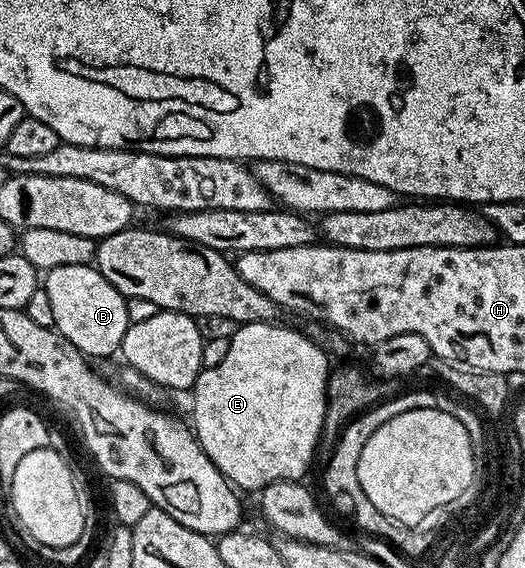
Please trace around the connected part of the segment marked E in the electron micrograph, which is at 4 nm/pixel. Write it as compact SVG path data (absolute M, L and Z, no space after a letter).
M276 321L239 324L228 340L226 357L218 365L204 367L190 392L190 427L200 448L233 488L241 492L259 493L278 481L303 480L308 466L314 463L316 445L324 427L330 356L315 338L307 339L302 332L278 324Z

